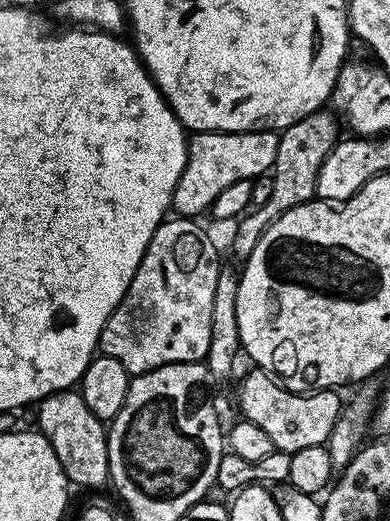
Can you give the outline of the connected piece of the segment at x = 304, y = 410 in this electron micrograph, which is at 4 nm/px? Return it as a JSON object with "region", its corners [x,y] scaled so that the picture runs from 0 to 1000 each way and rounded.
{"region":[[[667,706],[641,708],[641,718],[618,733],[618,787],[626,808],[656,814],[685,829],[705,864],[746,873],[777,860],[831,856],[874,798],[879,770],[862,747],[805,749],[754,756],[731,747],[690,712]]]}

